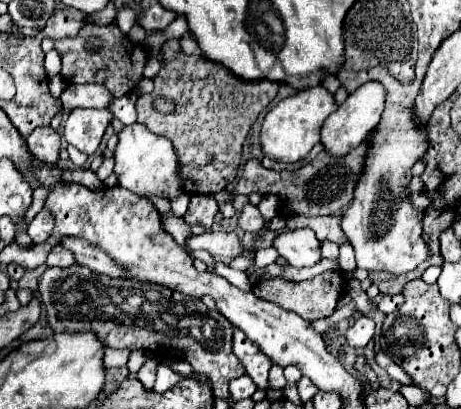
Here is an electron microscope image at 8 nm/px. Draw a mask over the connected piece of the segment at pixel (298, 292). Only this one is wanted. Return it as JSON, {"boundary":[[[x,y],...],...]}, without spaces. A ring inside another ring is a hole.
{"boundary":[[[327,271],[327,273],[321,273],[313,279],[299,281],[299,283],[287,281],[283,277],[273,277],[273,279],[263,279],[263,281],[253,285],[253,293],[257,297],[261,297],[265,301],[271,301],[271,303],[277,303],[279,307],[283,307],[287,311],[293,311],[307,321],[331,315],[335,311],[339,299],[345,295],[345,291],[347,291],[347,281],[345,281],[343,271]]]}

